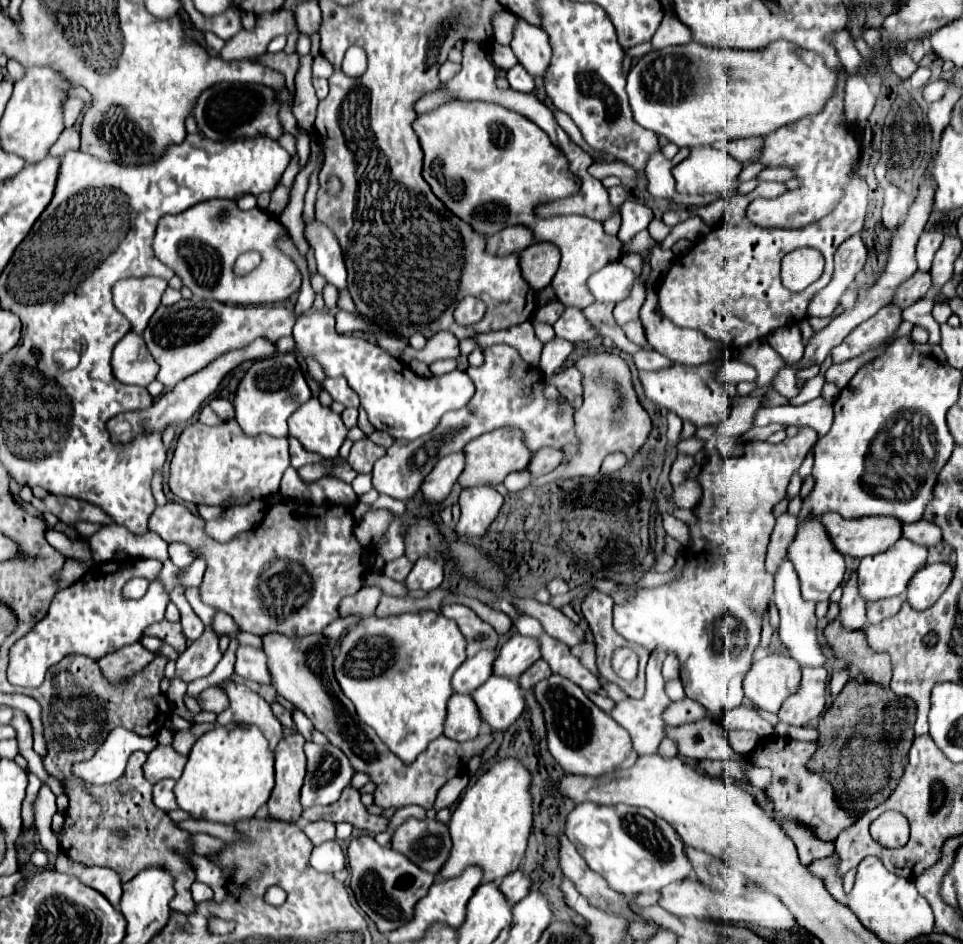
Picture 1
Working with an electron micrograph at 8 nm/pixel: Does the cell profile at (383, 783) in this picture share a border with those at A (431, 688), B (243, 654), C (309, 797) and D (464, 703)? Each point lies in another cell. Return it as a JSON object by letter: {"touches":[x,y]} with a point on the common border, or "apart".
{"A":{"touches":[368,724]},"B":{"touches":[266,664]},"C":{"touches":[345,755]},"D":{"touches":[464,741]}}

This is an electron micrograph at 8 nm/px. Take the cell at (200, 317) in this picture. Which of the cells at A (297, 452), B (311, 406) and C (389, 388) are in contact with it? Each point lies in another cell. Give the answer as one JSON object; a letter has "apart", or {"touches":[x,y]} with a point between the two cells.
{"A":"apart","B":"apart","C":{"touches":[293,326]}}

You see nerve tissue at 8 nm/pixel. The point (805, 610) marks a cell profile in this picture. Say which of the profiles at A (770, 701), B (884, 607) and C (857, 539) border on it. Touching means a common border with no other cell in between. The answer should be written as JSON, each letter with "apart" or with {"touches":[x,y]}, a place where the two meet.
{"A":{"touches":[792,658]},"B":"apart","C":"apart"}

